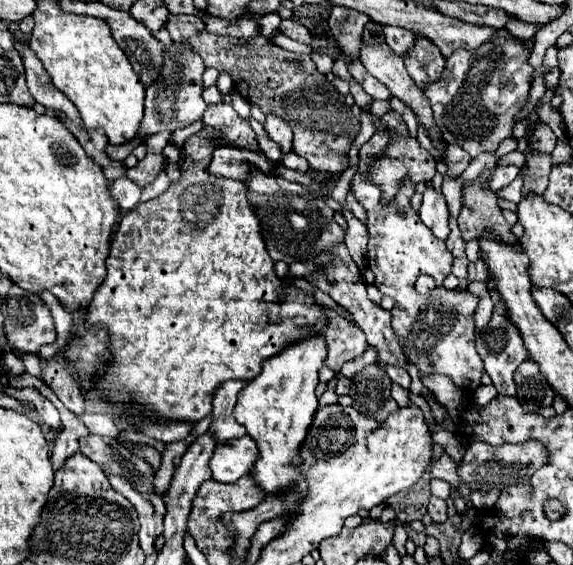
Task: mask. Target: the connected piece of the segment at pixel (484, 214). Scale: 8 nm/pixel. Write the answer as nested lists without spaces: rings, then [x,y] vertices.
[[[483,170],[477,180],[463,182],[463,208],[457,218],[463,240],[491,234],[491,240],[519,244],[519,238],[511,232],[511,224],[507,224],[497,206],[497,196],[489,188],[491,176],[493,170]]]

